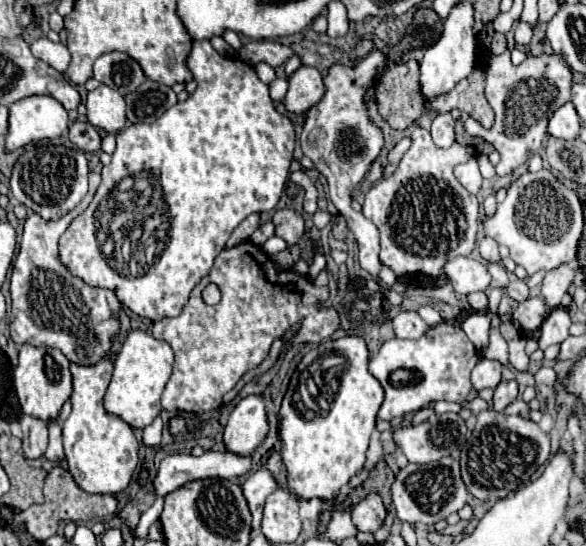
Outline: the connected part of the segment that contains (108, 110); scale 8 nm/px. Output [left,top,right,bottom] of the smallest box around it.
[86,85,126,133]

